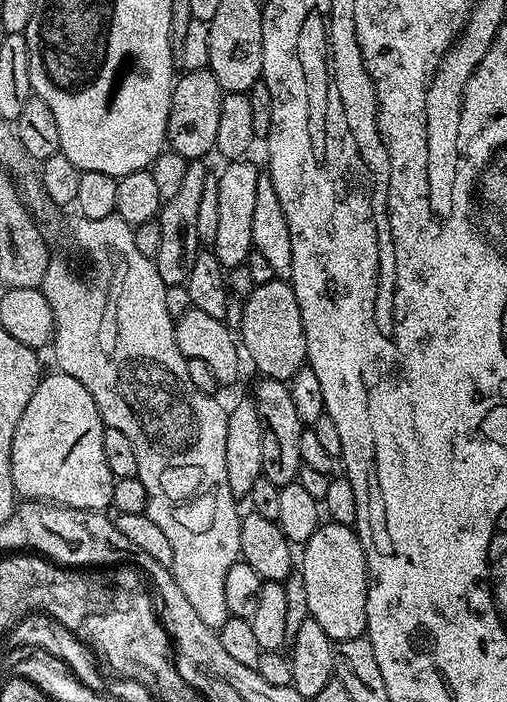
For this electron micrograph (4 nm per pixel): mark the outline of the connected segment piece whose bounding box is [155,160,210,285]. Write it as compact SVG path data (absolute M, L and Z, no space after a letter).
M190 160L186 166L186 175L178 186L174 198L163 201L158 223L162 230L162 246L158 246L156 269L162 274L164 284L187 285L190 270L194 270L196 253L201 251L198 238L198 206L201 205L203 190L210 179L207 163L204 160Z

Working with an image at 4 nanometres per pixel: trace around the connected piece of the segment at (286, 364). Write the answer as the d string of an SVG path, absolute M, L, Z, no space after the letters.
M274 279L257 284L250 295L243 297L242 322L238 329L238 340L243 351L252 359L261 377L291 381L299 368L305 367L308 359L306 334L302 326L302 310L298 310L298 298L291 283Z

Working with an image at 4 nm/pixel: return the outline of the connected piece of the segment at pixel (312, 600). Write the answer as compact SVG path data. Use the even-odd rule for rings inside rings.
M331 522L321 523L314 535L308 539L308 543L303 545L304 561L299 561L298 571L308 586L307 605L309 607L309 617L332 641L349 640L365 635L368 630L366 622L366 598L368 597L368 563L364 547L360 541L360 536L356 533L355 527L346 524L333 524Z

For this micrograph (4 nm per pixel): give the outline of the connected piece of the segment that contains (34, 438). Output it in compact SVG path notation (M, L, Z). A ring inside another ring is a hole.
M52 370L52 373L45 375L38 382L34 395L30 397L26 410L22 410L22 418L18 418L18 430L14 430L14 442L12 443L12 481L17 493L21 497L33 500L43 500L54 504L64 504L67 508L86 508L89 510L104 510L112 502L112 485L114 477L110 474L110 466L106 466L106 454L102 450L102 438L106 425L104 419L98 414L98 406L94 406L94 398L90 398L90 390L78 382L78 378L70 378L70 374L59 370Z

